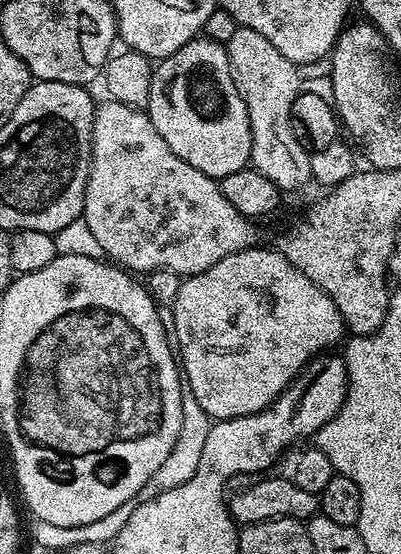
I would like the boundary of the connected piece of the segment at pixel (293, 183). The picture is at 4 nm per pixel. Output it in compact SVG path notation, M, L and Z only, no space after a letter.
M237 26L234 36L227 42L232 75L238 92L246 104L252 133L251 169L262 172L282 192L300 190L313 181L312 154L305 146L293 121L292 105L302 93L300 74L295 62L286 60L266 36L254 32L254 28Z

